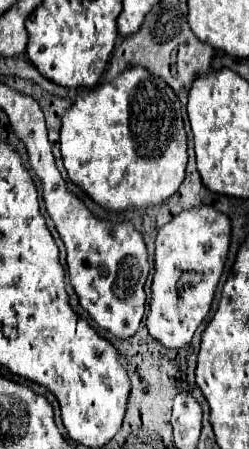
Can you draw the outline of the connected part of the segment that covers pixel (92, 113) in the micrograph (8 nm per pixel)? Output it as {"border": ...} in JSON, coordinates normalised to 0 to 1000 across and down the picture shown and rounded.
{"border":[[[562,147],[482,160],[450,183],[313,205],[297,232],[249,258],[241,330],[273,396],[434,468],[530,468],[651,454],[731,410],[755,361],[723,227],[667,183]]]}

